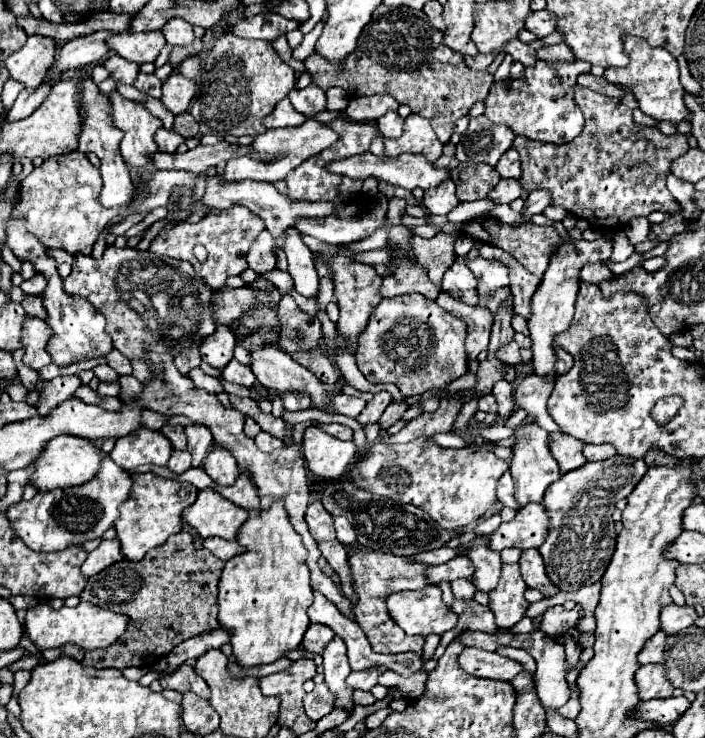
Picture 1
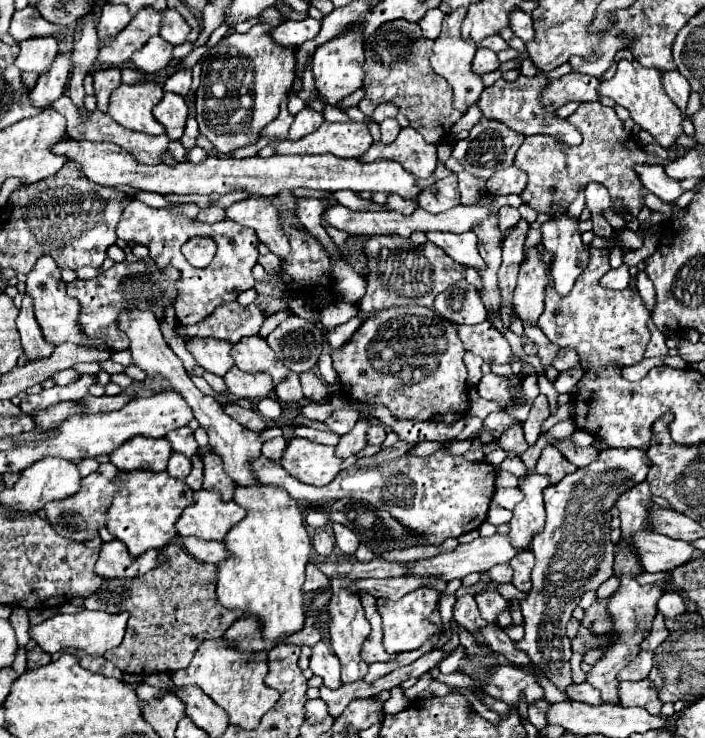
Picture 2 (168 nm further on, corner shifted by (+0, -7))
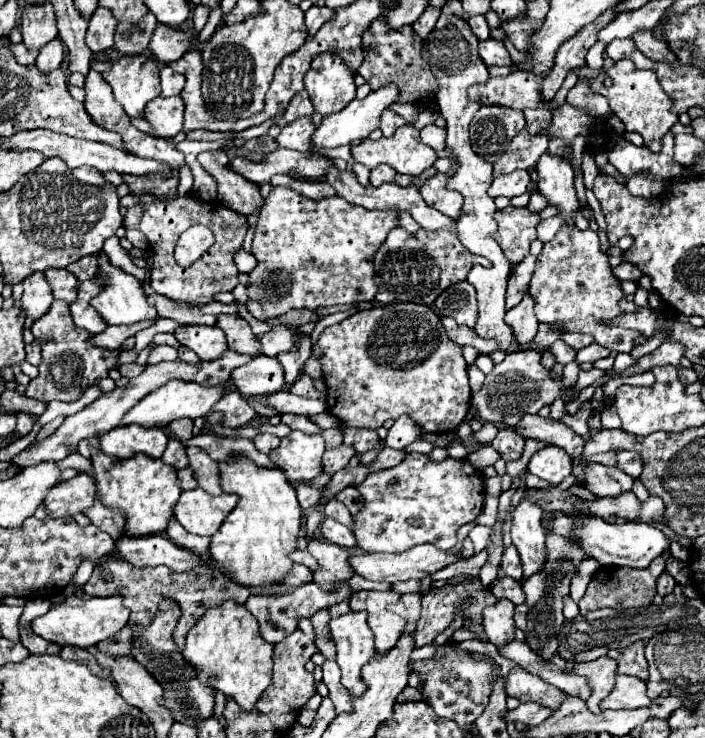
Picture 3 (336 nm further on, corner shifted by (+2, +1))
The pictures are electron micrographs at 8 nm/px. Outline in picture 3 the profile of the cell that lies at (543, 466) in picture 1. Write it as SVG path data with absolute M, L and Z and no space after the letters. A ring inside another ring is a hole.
M523 498L513 510L511 540L521 556L523 578L535 574L545 562L545 532L541 526L541 514L543 510L529 498Z

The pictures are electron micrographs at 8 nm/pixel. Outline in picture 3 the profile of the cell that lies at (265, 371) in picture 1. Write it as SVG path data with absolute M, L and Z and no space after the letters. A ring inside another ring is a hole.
M221 314L219 320L217 320L217 326L225 332L229 350L241 352L241 354L249 354L249 356L261 354L259 338L253 334L251 326L243 318Z

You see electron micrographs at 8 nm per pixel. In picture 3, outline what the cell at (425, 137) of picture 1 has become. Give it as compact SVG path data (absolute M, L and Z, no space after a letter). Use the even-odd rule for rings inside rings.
M413 126L397 128L391 138L365 138L361 144L351 148L351 154L367 168L375 168L377 164L389 164L399 174L409 176L419 176L437 160L435 150L419 140L419 130Z

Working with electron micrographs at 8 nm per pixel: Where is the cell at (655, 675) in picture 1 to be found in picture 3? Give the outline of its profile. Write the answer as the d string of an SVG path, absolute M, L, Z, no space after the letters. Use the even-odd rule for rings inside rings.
M617 676L613 692L601 700L601 708L611 710L635 710L635 708L647 708L651 704L645 682L633 676Z

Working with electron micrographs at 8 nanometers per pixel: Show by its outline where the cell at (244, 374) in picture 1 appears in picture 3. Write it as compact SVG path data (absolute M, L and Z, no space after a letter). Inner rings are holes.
M259 354L245 366L233 370L231 380L245 398L269 396L285 386L281 364L265 354Z

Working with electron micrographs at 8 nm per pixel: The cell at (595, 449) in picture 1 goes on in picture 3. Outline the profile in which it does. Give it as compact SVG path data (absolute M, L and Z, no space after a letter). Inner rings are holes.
M525 414L525 418L521 418L521 422L517 422L517 426L513 426L513 430L517 434L521 434L523 438L535 438L539 442L559 446L571 458L579 458L583 452L585 440L559 420L541 418L539 414Z

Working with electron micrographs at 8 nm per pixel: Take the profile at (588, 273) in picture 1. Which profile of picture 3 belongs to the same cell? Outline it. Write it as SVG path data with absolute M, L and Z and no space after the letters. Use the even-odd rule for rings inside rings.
M621 262L619 266L615 266L613 268L613 274L619 278L619 280L639 280L641 278L641 272L637 270L637 266L635 264L631 264L631 262Z

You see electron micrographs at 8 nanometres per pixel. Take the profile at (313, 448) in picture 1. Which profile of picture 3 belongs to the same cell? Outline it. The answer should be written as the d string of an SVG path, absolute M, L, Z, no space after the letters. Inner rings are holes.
M291 432L281 438L277 450L269 458L285 470L287 480L313 480L323 472L325 440L321 434L307 436L303 432Z

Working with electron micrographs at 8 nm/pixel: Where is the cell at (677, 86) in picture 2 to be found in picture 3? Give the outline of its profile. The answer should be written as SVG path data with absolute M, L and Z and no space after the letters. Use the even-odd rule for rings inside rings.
M649 30L647 32L637 32L633 36L635 44L639 46L639 50L647 56L647 58L653 58L655 62L675 62L677 58L667 50L667 44L665 42L659 42Z

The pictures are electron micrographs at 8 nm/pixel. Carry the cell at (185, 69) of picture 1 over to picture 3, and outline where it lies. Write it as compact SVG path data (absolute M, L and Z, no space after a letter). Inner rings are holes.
M171 66L161 68L161 96L177 96L185 86L185 76Z

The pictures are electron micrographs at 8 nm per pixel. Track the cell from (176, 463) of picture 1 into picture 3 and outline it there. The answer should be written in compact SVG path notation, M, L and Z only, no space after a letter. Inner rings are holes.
M175 438L169 440L169 444L167 444L161 460L165 464L169 464L169 466L175 466L175 468L189 466L189 460L187 460L187 454L185 454L185 446L179 440L175 440Z

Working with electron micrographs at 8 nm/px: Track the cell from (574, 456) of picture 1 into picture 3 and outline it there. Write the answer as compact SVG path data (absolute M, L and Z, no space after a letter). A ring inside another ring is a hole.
M545 446L529 460L529 472L551 484L559 484L561 480L565 480L571 470L573 460L565 454L565 450L557 446Z

